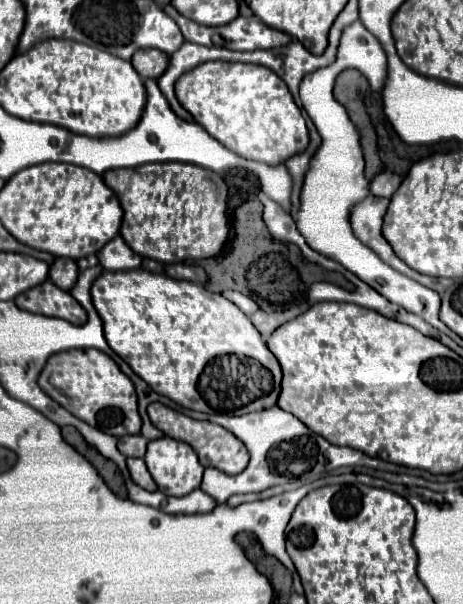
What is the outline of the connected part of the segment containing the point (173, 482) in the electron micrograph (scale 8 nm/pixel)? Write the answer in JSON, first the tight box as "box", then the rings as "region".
{"box":[145,437,203,495],"region":[[[171,437],[149,441],[145,463],[157,489],[165,495],[187,495],[197,489],[203,479],[203,465],[195,451],[187,443]]]}

